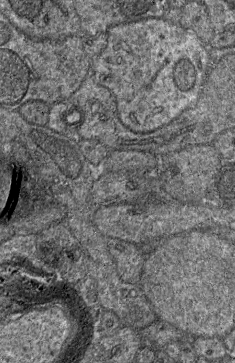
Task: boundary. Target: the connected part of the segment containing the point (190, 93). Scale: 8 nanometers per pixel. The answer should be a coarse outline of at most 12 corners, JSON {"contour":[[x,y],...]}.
{"contour":[[179,24],[110,27],[91,74],[148,133],[195,105],[209,50]]}

